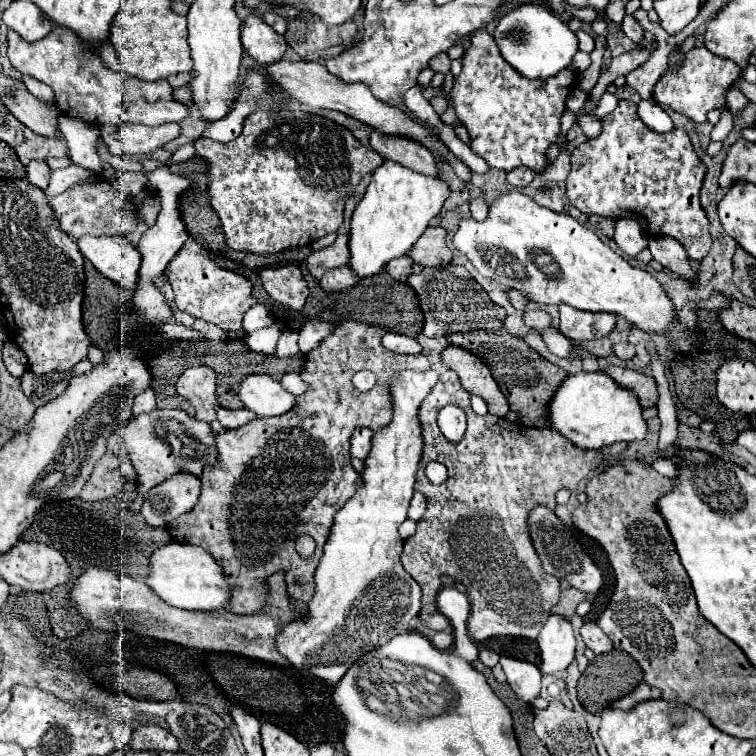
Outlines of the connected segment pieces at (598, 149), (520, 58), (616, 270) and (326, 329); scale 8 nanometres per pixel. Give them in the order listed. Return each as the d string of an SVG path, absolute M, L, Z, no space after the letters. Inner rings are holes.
M620 100L616 110L602 118L602 134L572 152L566 194L588 216L634 218L646 234L672 236L692 260L702 260L712 248L710 222L700 204L704 176L706 164L698 158L682 128L658 134L640 120L634 102Z
M522 4L522 6L512 8L508 14L504 14L498 20L498 26L492 36L500 48L502 58L516 72L520 72L522 76L530 80L548 80L556 76L560 70L572 64L572 58L578 52L576 34L550 8L540 6L540 4ZM518 32L524 34L520 40L514 38L514 34Z
M518 190L500 194L490 204L488 218L484 222L476 222L474 218L462 220L452 242L458 252L468 256L482 276L496 280L504 290L516 288L524 298L536 304L568 304L588 312L620 314L630 324L636 324L646 332L666 334L670 348L680 354L696 354L704 342L700 334L686 334L684 326L672 322L674 306L650 272L630 266L570 214L558 214L538 206L530 196ZM534 250L548 252L560 272L556 276L548 276L540 270L530 258Z
M308 322L302 330L300 330L300 338L298 338L298 346L302 354L308 354L310 350L314 350L322 340L326 340L328 336L332 336L334 332L334 324L330 322Z

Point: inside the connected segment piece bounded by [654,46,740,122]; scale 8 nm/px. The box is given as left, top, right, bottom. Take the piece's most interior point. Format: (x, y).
(700, 85)

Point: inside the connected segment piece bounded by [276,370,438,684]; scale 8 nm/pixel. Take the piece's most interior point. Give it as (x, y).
(363, 597)

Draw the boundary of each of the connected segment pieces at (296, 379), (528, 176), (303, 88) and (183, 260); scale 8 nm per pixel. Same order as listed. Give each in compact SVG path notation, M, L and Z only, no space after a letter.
M286 372L282 378L280 378L280 384L290 392L290 394L294 394L294 396L298 396L300 392L304 392L308 386L300 380L300 376L298 374L294 374L294 372Z
M514 168L512 172L506 174L508 184L512 184L512 186L516 186L516 188L528 186L528 184L534 180L534 176L536 176L536 174L534 174L532 170L528 170L528 168Z
M278 60L274 64L268 64L266 66L266 72L272 80L276 80L276 84L292 94L292 98L296 98L298 102L306 104L306 106L312 106L312 108L328 108L328 110L338 110L338 112L344 112L346 116L352 116L368 126L372 126L374 130L380 130L384 134L400 134L400 136L410 136L418 142L424 142L424 146L436 150L440 156L444 156L456 176L462 180L462 182L468 182L470 180L470 168L464 166L444 144L440 144L434 136L430 136L430 132L426 128L422 128L420 124L416 124L414 120L410 120L400 108L396 106L388 106L388 104L380 104L380 100L376 100L372 96L372 92L368 92L368 88L364 88L364 84L340 84L340 80L336 80L336 76L332 76L320 62L288 62L288 60Z
M190 238L184 242L180 252L174 256L174 260L168 264L164 274L172 284L172 290L176 294L176 304L180 310L196 318L214 322L224 330L240 332L240 336L244 336L242 316L250 306L256 304L256 300L252 298L252 282L248 278L216 266L210 260L208 252L200 244L196 244L196 240L190 240Z

